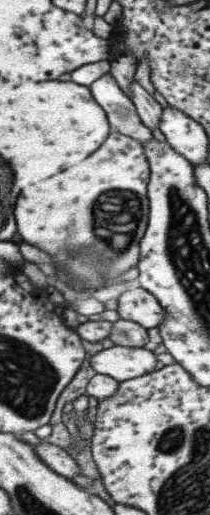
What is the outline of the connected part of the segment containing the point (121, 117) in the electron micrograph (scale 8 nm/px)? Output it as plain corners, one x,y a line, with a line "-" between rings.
110,73
93,81
89,90
94,101
104,110
110,129
131,137
140,145
152,138
150,129
140,122
131,99
120,90

